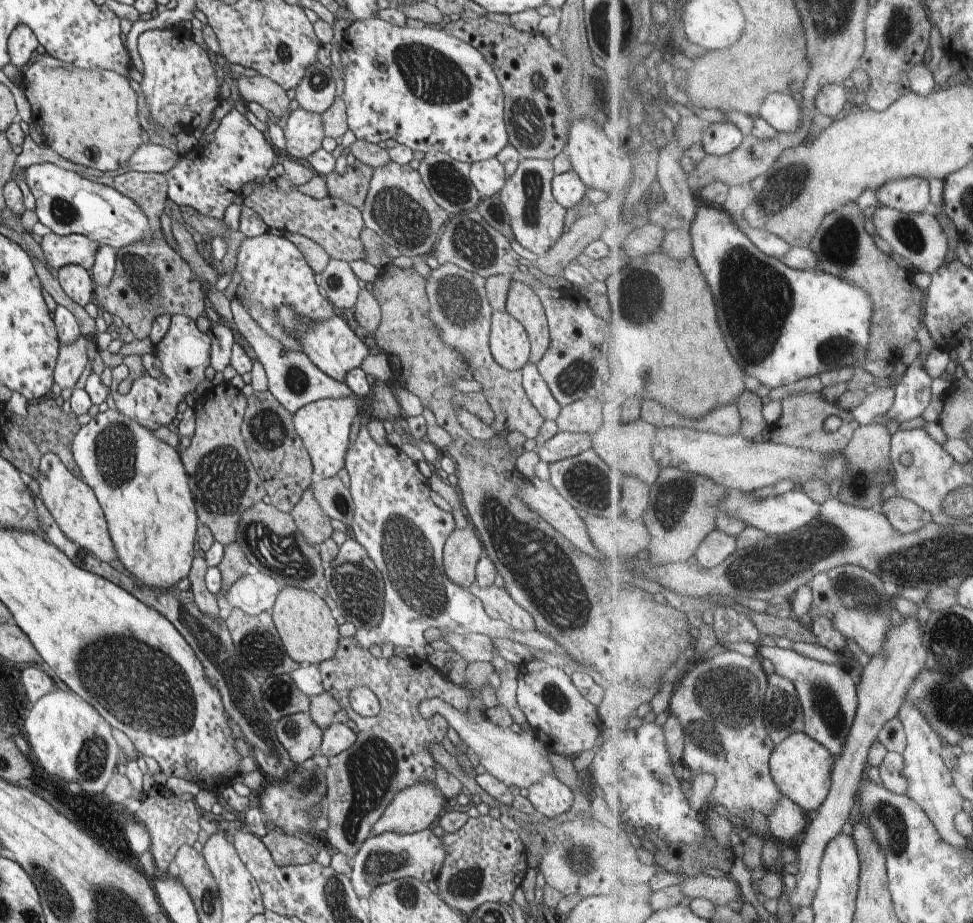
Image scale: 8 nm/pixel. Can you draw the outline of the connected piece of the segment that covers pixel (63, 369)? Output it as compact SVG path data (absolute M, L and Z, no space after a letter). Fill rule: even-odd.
M82 334L72 344L59 344L53 378L60 388L74 389L88 363L86 352L87 339Z

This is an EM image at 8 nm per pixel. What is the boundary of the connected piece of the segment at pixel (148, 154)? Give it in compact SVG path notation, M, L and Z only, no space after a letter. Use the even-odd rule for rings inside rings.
M146 141L132 154L126 168L134 172L165 173L178 164L180 157L181 154L175 153L168 147Z

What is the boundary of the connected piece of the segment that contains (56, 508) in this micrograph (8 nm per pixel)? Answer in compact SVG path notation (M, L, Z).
M50 452L41 456L39 470L40 476L37 481L40 485L41 500L52 513L60 530L70 540L82 546L102 562L110 564L118 560L114 542L110 538L107 520L94 490L83 480L76 478L56 453Z

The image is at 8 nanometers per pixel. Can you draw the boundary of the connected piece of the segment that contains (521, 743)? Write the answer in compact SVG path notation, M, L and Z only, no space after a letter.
M440 697L422 700L419 704L419 712L424 719L429 719L436 713L444 715L449 726L456 730L462 742L468 746L469 752L478 756L479 764L482 764L488 773L508 787L518 786L518 788L529 789L532 784L540 782L546 774L555 775L548 756L551 751L543 741L537 738L533 729L527 728L521 733L516 733L510 727L496 726L486 719L478 724L472 724L462 711L446 703Z

